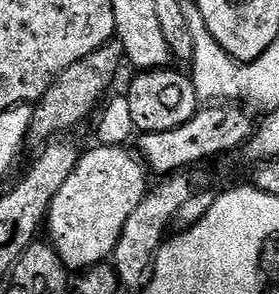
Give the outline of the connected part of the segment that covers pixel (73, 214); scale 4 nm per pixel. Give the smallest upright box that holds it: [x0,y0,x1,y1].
[46,146,150,270]

